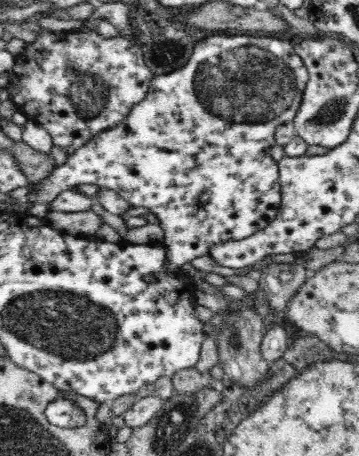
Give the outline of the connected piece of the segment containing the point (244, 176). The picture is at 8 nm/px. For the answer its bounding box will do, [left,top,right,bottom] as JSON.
[25,33,309,272]

